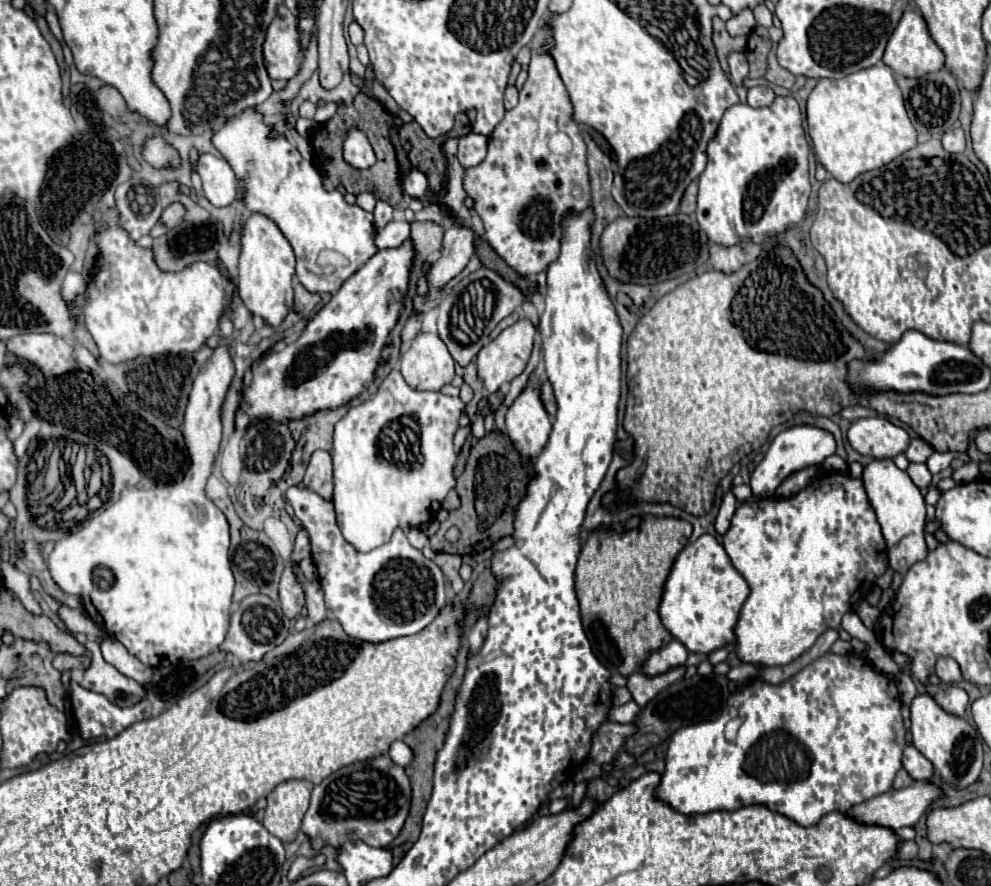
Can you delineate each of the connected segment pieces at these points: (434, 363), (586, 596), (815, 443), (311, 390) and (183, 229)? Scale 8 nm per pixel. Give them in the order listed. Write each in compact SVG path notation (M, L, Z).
M421 332L401 356L401 374L415 390L441 390L455 376L455 360L437 334Z
M647 516L637 530L617 534L601 528L587 536L575 570L575 594L591 650L595 650L599 662L607 666L607 670L617 670L621 676L629 676L641 670L651 652L667 646L673 640L659 618L659 598L663 594L663 582L667 580L679 550L683 550L683 546L689 542L691 532L693 528L685 520Z
M797 424L797 426L791 426L783 432L779 432L779 436L771 442L765 458L757 464L757 468L753 470L751 474L751 490L755 496L773 496L777 486L791 474L791 472L797 472L801 468L807 468L807 466L819 466L823 464L823 460L827 456L835 454L835 438L831 432L823 430L823 428L817 428L817 426L809 426L809 424Z
M411 240L403 242L403 246L399 246L399 248L395 248L395 250L379 250L379 254L371 256L371 258L339 288L339 292L333 294L333 298L329 300L329 304L325 304L325 306L315 314L315 318L309 320L309 324L307 324L305 330L303 330L303 336L301 336L295 344L285 346L281 352L269 352L269 354L265 354L265 356L253 366L253 382L251 382L251 388L245 392L245 400L249 402L249 408L247 408L249 416L253 416L253 418L273 418L273 420L277 420L277 422L299 420L299 418L303 418L303 416L307 416L307 414L317 412L317 410L333 410L333 408L345 406L351 398L359 396L359 392L363 390L363 386L373 380L373 374L375 374L375 370L377 370L377 366L379 366L379 360L381 360L381 350L387 346L389 332L393 330L393 326L395 326L397 320L399 320L399 314L401 314L401 308L403 308L403 300L405 300L407 290L409 290L409 272L411 272L413 260L415 260L415 246L413 246Z
M185 222L179 228L169 230L161 238L155 238L151 250L155 254L155 264L159 266L159 270L167 270L167 272L179 272L183 270L183 266L189 266L199 260L217 264L217 228L215 224L209 224L209 222L207 224Z

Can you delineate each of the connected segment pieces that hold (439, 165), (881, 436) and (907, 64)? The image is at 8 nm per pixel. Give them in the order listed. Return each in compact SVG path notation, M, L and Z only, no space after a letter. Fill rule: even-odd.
M417 122L401 124L397 130L399 130L399 136L403 136L411 144L411 150L409 150L411 164L427 176L429 188L433 192L441 190L445 170L447 170L447 160L443 154L443 142L447 140L447 136L439 136L435 140L427 138L427 134L423 134Z
M859 418L851 424L847 438L851 446L871 458L895 458L909 446L909 434L887 418Z
M907 10L903 14L903 18L899 20L895 32L891 34L889 42L887 42L887 48L885 48L885 54L883 54L883 62L887 66L891 66L893 72L899 74L899 76L919 78L923 74L929 74L929 72L945 68L945 54L935 44L935 40L931 38L925 18L919 12L915 12L915 10Z

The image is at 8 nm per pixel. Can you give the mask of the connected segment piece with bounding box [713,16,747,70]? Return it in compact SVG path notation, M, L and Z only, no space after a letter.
M715 16L713 18L713 42L715 42L715 48L717 48L717 58L723 66L723 70L729 70L727 68L727 56L729 52L743 52L745 46L747 46L747 36L737 36L737 38L731 38L725 30L725 22Z

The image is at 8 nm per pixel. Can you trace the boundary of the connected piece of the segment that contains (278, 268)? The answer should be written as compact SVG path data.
M251 214L245 220L241 234L241 256L239 256L239 280L237 292L251 314L261 316L265 324L277 328L293 306L293 280L295 274L295 254L291 244L281 234L275 222L261 214Z

